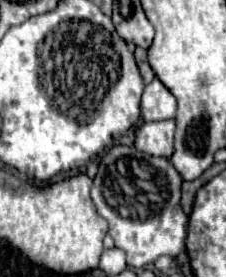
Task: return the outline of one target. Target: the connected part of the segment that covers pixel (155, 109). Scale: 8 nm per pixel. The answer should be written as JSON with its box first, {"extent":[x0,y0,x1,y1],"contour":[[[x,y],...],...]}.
{"extent":[139,79,177,121],"contour":[[[153,79],[149,85],[145,85],[139,107],[141,117],[145,121],[161,121],[175,117],[177,103],[175,97],[169,93],[169,89],[159,79]]]}

